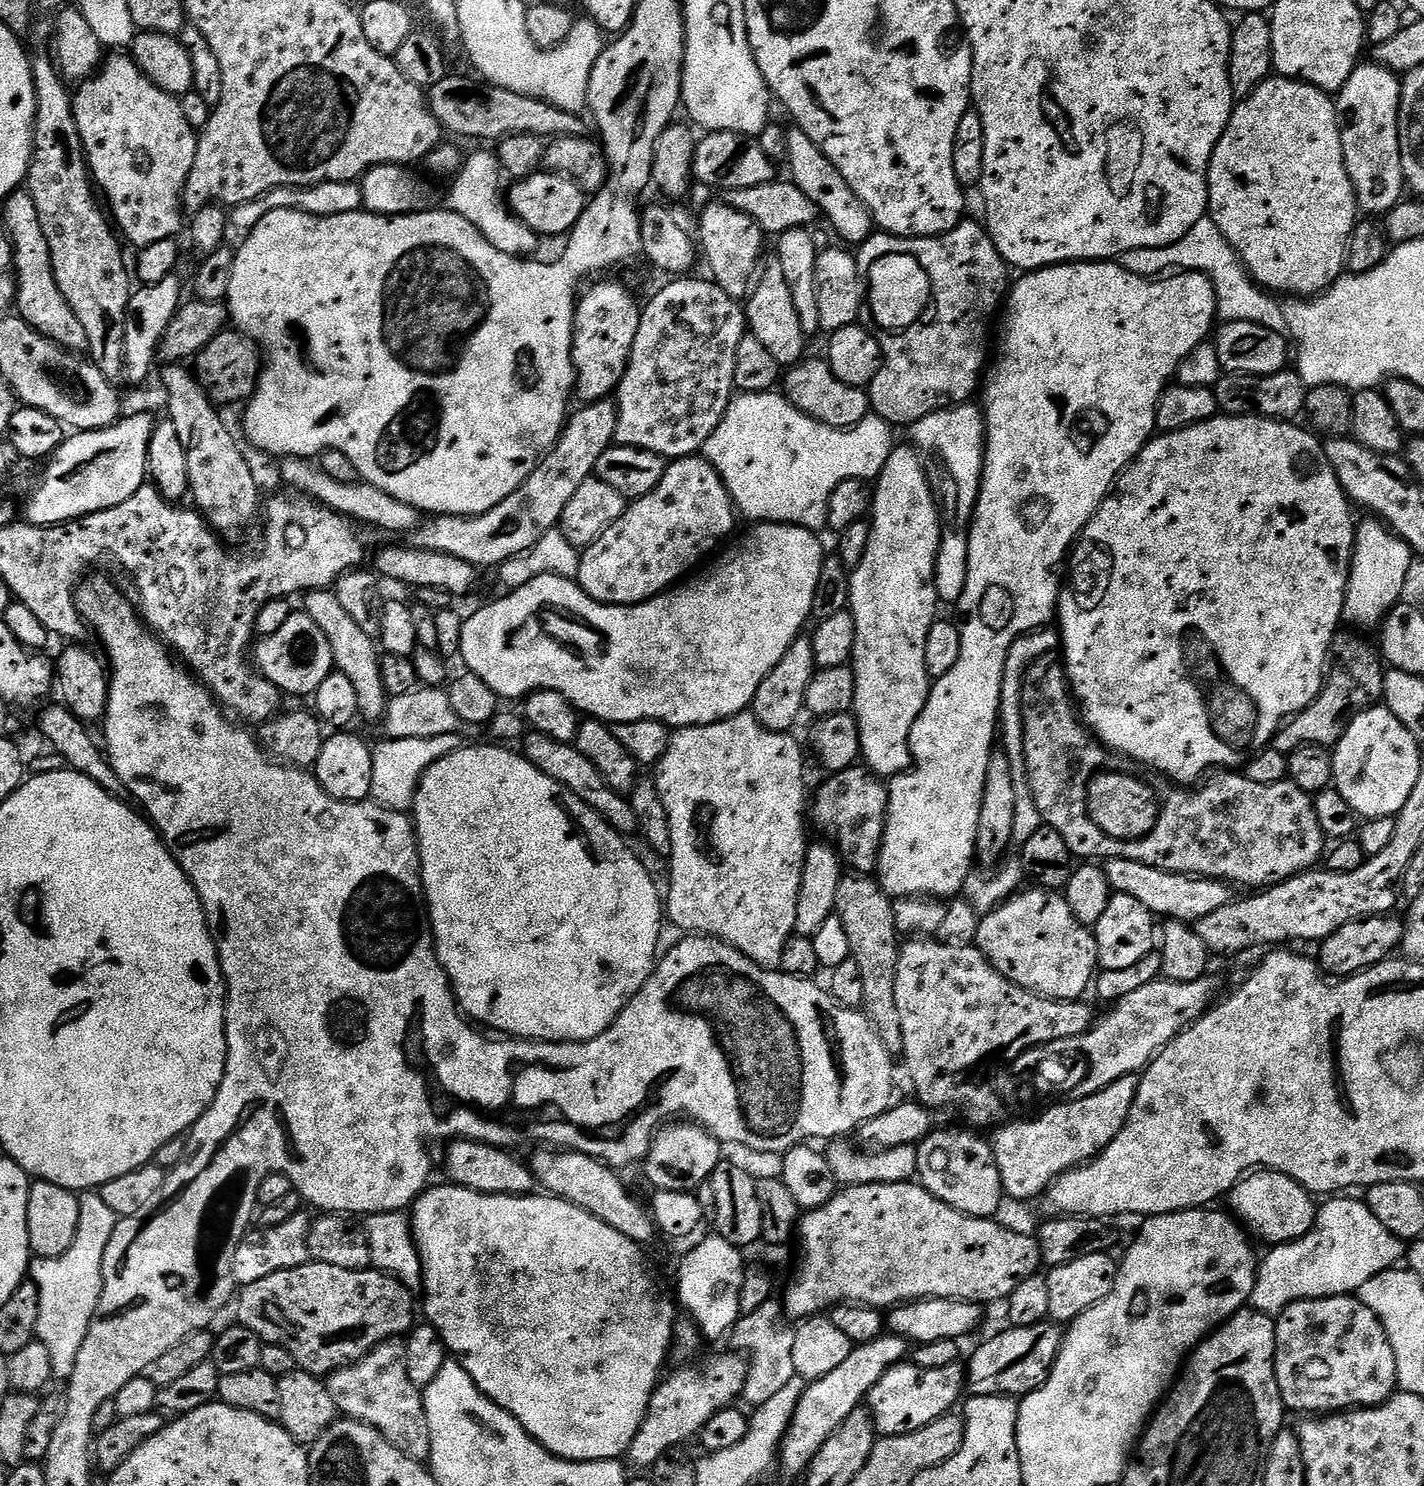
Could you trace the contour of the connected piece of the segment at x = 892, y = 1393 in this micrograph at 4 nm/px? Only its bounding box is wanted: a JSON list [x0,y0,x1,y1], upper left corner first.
[866,1362,966,1437]

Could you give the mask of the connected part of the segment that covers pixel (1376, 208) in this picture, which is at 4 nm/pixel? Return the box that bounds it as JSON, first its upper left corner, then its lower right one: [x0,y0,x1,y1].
[1335,62,1406,214]

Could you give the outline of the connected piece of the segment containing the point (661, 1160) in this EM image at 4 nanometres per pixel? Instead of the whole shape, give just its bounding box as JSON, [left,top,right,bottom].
[642,1122,722,1193]

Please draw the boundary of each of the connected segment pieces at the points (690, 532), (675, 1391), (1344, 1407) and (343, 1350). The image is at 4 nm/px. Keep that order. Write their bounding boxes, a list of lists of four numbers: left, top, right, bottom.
[[580,454,736,605],[626,1350,748,1469],[1275,1295,1397,1414],[234,1262,414,1378]]

